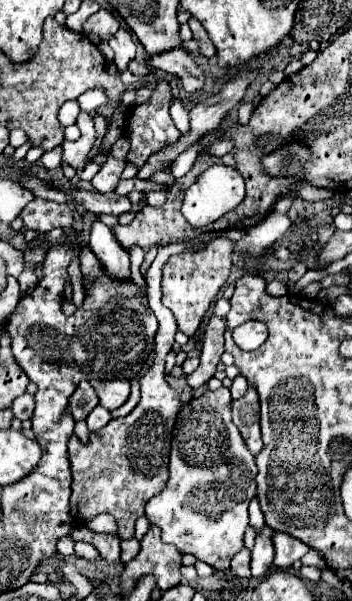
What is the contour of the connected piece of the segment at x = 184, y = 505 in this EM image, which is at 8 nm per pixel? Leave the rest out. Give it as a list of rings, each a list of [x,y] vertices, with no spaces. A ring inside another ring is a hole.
[[[238,374],[232,380],[230,388],[222,386],[216,392],[208,390],[180,408],[172,436],[168,484],[158,496],[154,496],[146,504],[146,518],[150,520],[152,526],[158,526],[162,530],[164,542],[174,544],[182,554],[192,554],[216,570],[228,570],[234,554],[238,554],[244,548],[242,540],[248,528],[248,504],[256,496],[254,456],[242,442],[242,436],[238,428],[232,424],[230,416],[232,398],[244,396],[246,390],[248,390],[248,380]]]

